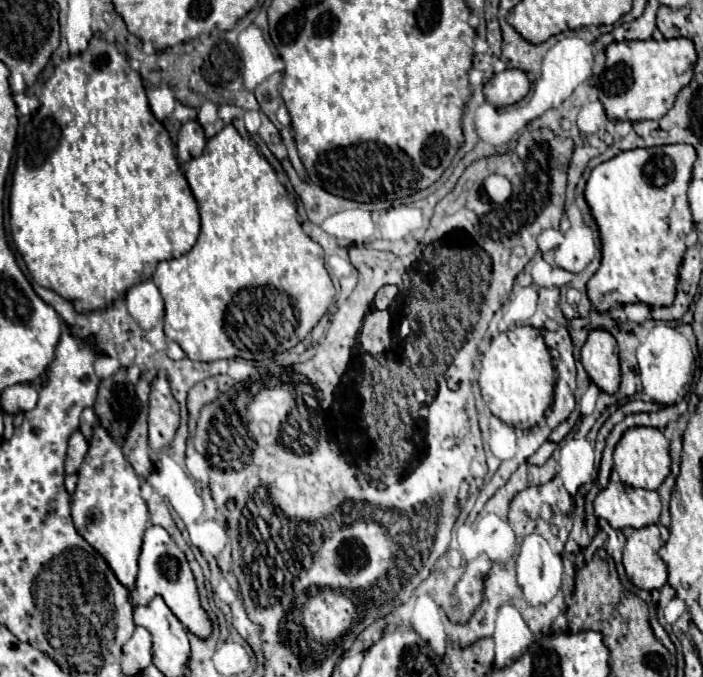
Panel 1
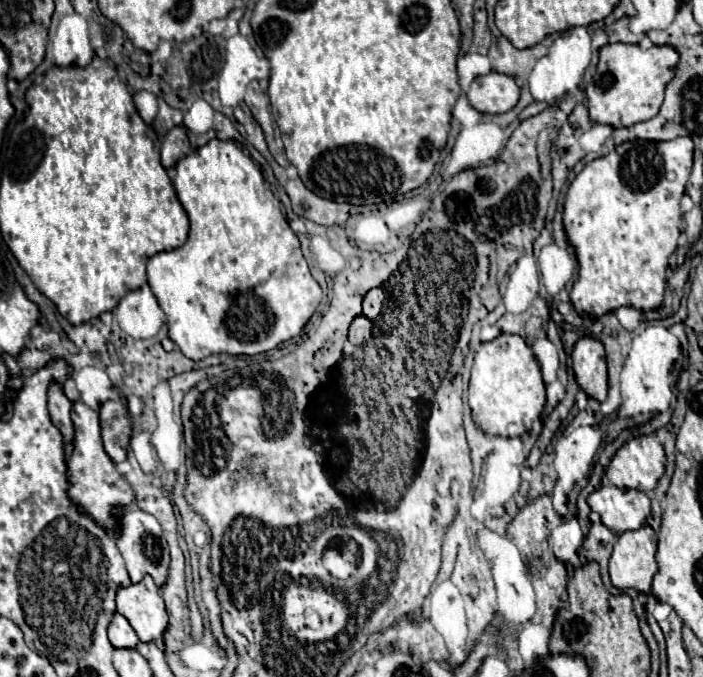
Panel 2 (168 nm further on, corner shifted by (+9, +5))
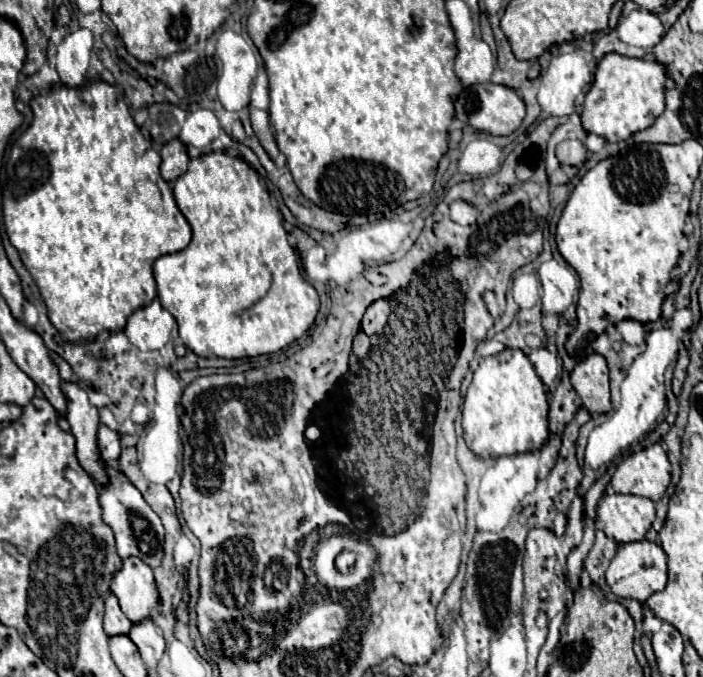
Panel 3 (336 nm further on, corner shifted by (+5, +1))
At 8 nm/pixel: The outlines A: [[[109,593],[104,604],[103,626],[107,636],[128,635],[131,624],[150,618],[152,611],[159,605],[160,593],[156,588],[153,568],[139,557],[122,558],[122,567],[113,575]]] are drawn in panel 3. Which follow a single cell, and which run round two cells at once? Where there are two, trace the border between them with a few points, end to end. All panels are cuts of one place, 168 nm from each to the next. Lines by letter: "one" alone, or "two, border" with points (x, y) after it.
A: two, border (112, 591), (117, 598), (122, 612), (132, 622)

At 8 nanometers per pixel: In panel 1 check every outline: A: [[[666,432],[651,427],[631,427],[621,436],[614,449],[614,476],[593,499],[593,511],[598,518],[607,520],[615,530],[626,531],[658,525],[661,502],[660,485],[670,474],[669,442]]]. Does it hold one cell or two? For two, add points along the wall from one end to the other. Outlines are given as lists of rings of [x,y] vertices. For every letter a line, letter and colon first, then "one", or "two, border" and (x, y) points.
A: two, border (615, 477), (627, 485), (657, 491)

